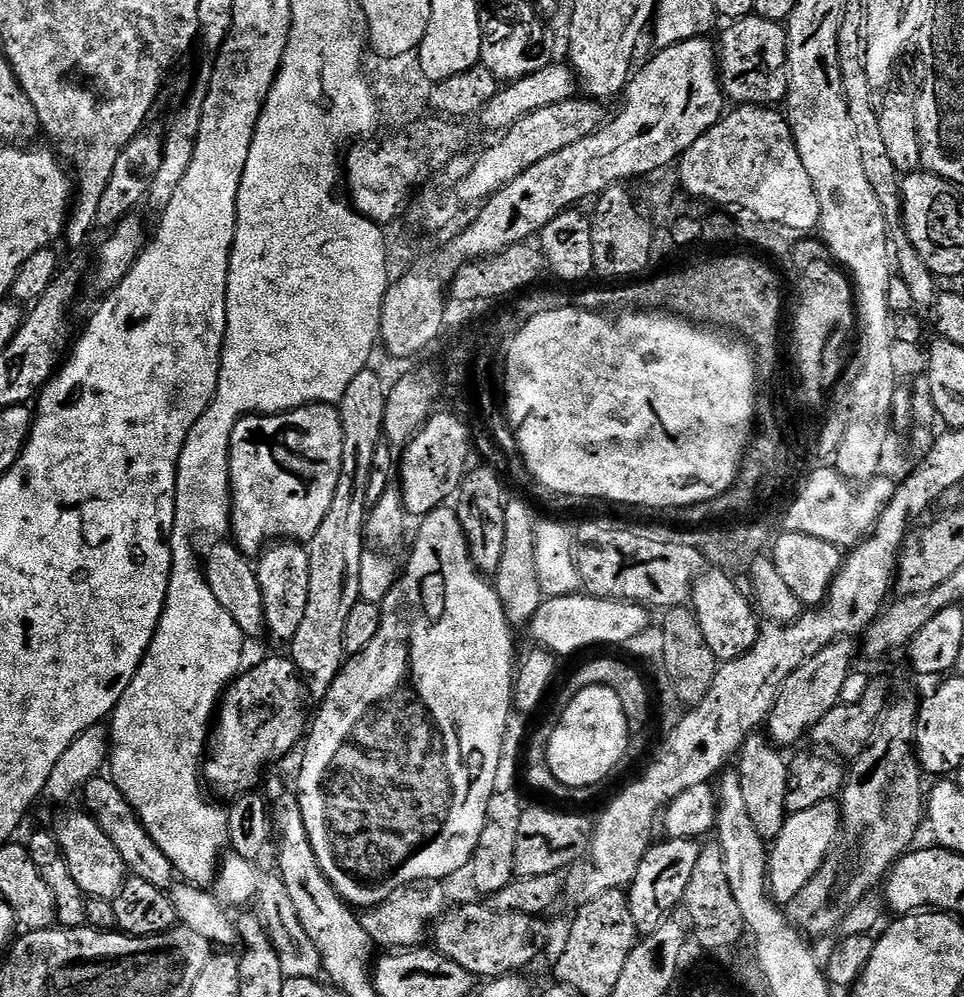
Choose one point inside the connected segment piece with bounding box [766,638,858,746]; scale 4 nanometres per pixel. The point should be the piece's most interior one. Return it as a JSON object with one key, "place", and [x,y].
{"place":[814,689]}

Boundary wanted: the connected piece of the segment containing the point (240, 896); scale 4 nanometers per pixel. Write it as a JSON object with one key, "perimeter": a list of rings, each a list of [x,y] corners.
{"perimeter":[[[228,854],[221,859],[218,865],[219,895],[229,904],[252,904],[256,903],[261,917],[267,918],[266,927],[269,936],[272,937],[272,944],[276,947],[276,952],[280,955],[282,970],[285,977],[291,978],[301,971],[300,963],[304,960],[304,947],[309,947],[308,936],[302,930],[302,922],[296,920],[295,915],[287,914],[283,916],[280,908],[291,909],[292,903],[288,897],[288,891],[279,875],[263,872],[261,865],[254,860],[247,860],[242,856]]]}

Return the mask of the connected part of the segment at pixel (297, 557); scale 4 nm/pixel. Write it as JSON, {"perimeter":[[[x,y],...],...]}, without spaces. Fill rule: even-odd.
{"perimeter":[[[276,542],[259,557],[259,560],[255,570],[258,586],[262,590],[264,627],[267,635],[272,635],[276,640],[290,642],[294,634],[298,634],[298,626],[302,626],[302,617],[306,615],[306,602],[310,602],[308,549],[300,542]]]}

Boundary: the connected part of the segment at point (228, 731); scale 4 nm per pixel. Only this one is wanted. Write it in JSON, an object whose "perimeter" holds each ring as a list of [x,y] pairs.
{"perimeter":[[[287,655],[272,656],[249,672],[241,671],[228,685],[218,705],[214,747],[202,768],[207,787],[209,784],[218,795],[227,798],[253,791],[260,775],[261,780],[265,775],[264,767],[271,760],[294,751],[296,743],[298,748],[305,739],[310,724],[310,716],[304,713],[307,702],[304,681],[296,664]]]}

